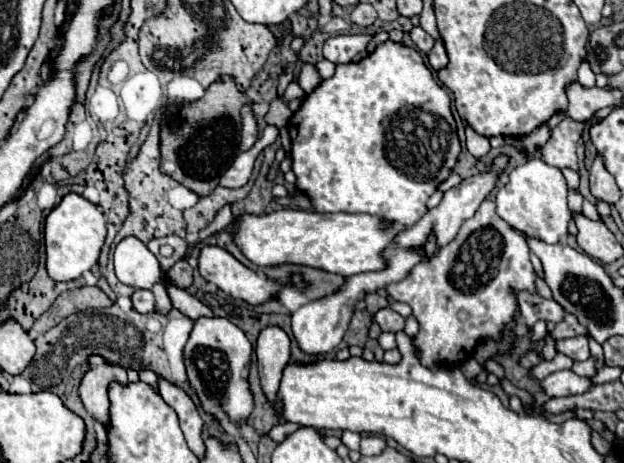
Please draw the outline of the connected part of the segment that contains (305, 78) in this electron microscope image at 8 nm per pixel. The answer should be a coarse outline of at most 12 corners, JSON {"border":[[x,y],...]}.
{"border":[[302,64],[298,86],[310,94],[320,82],[316,64]]}

